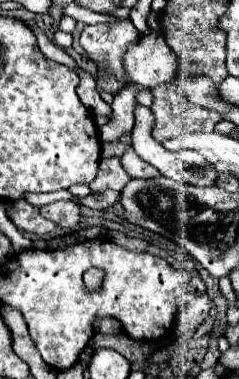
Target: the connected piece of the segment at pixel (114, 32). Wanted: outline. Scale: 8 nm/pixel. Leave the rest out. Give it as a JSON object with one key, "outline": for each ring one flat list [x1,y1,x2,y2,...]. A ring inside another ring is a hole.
{"outline":[[122,19,116,23,100,23,100,25,88,25,84,27,80,35,80,45,88,53,92,61,106,67,108,73,116,75,124,85,128,85,124,77,124,67,120,65,120,57,124,55,124,49,132,41,136,41,138,31,132,25,130,19]]}

